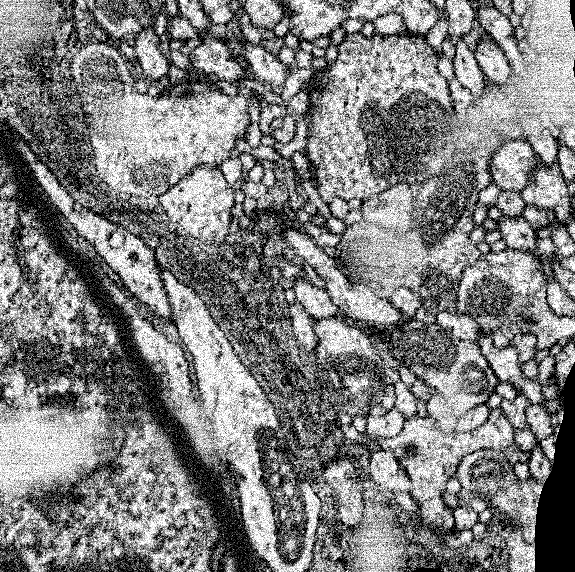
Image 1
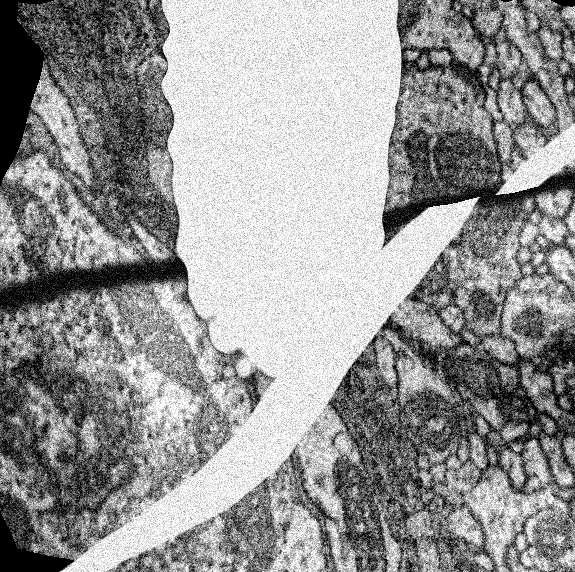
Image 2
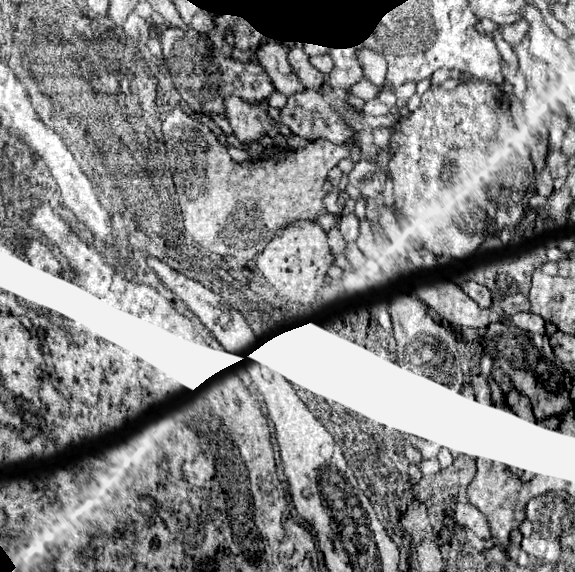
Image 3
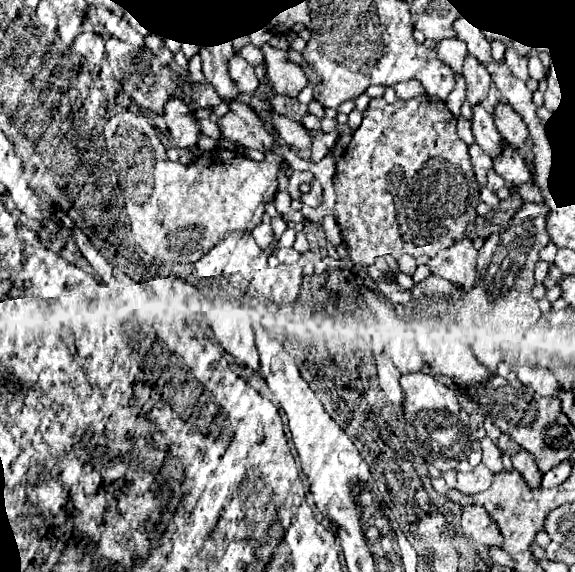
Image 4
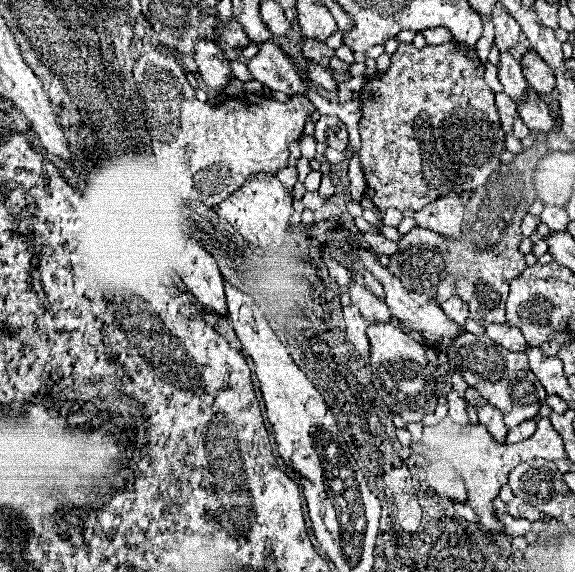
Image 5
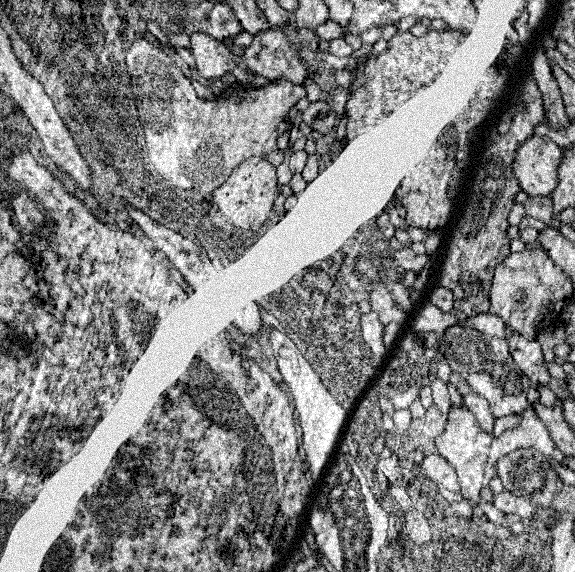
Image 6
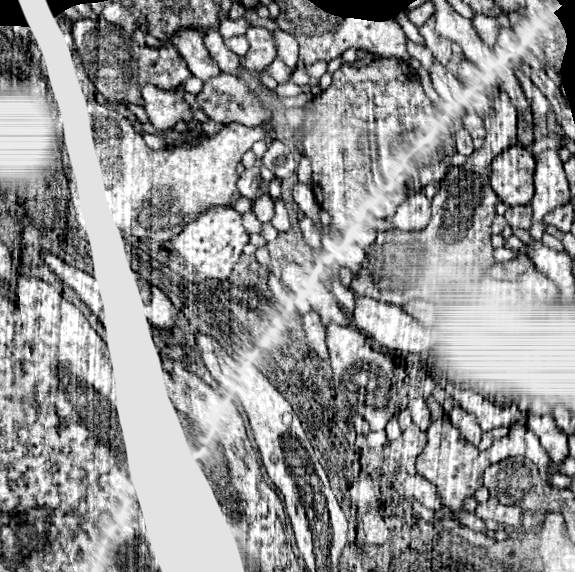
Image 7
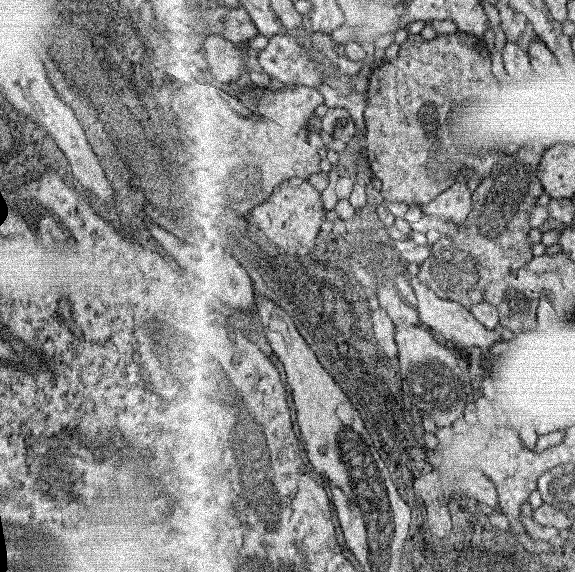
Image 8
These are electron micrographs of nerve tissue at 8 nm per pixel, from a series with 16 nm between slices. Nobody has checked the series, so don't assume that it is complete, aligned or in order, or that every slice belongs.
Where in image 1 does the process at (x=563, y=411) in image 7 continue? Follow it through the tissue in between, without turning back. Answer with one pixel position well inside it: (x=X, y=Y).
(x=539, y=419)

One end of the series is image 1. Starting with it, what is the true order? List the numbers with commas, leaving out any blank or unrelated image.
1, 4, 5, 2, 8, 6, 3, 7

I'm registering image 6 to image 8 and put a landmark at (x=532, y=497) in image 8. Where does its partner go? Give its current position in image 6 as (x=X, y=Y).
(x=493, y=482)

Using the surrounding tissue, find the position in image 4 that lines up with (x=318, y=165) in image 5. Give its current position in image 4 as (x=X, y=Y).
(x=293, y=222)

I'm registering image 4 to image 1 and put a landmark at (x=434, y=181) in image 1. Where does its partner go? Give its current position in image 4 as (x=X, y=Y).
(x=496, y=239)

